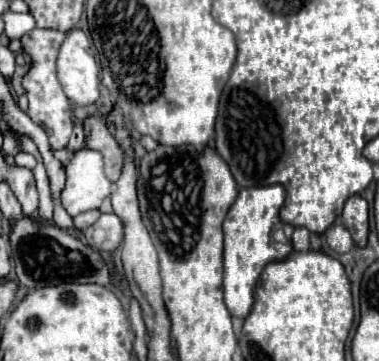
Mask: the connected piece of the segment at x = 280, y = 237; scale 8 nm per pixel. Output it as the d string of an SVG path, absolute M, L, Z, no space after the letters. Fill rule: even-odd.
M281 185L249 187L239 193L237 201L231 205L223 221L223 233L225 233L223 291L225 291L225 305L231 317L245 319L251 313L255 301L255 287L263 269L269 263L283 261L293 253L293 245L289 243L293 227L281 223L279 219L279 209L283 201L285 201L285 189Z

